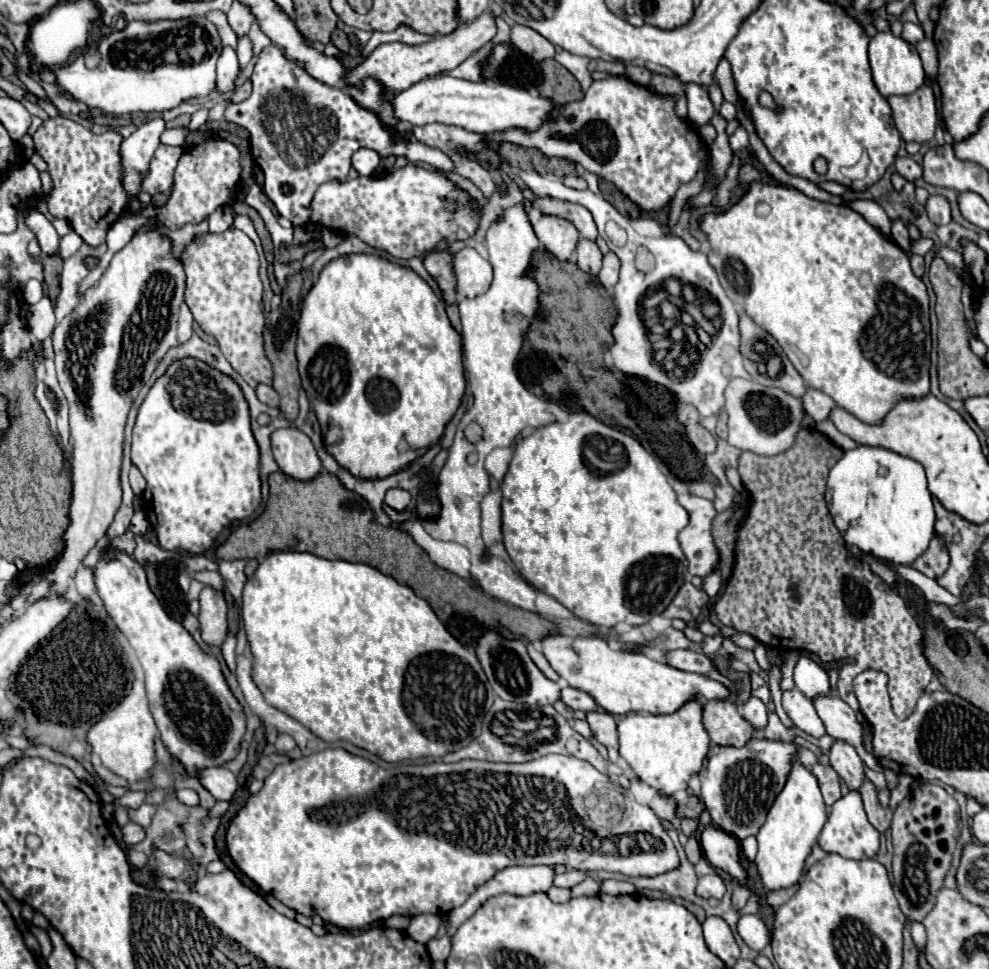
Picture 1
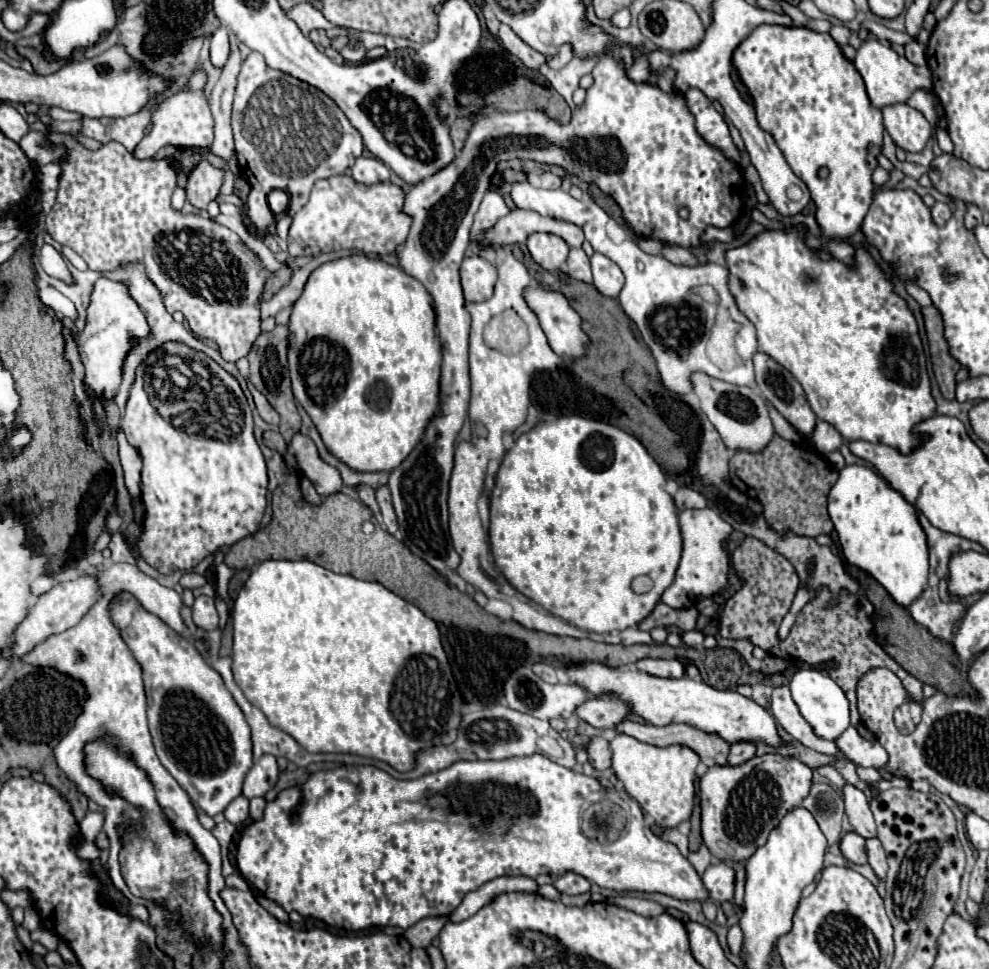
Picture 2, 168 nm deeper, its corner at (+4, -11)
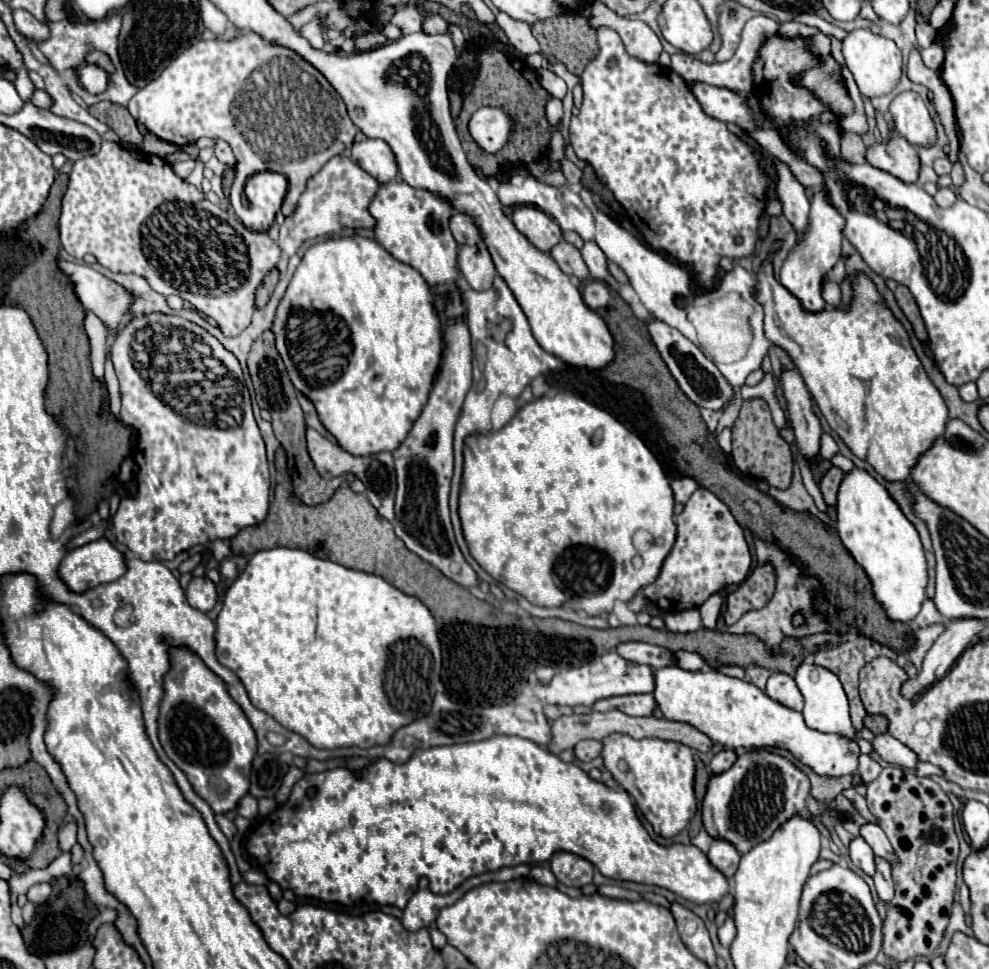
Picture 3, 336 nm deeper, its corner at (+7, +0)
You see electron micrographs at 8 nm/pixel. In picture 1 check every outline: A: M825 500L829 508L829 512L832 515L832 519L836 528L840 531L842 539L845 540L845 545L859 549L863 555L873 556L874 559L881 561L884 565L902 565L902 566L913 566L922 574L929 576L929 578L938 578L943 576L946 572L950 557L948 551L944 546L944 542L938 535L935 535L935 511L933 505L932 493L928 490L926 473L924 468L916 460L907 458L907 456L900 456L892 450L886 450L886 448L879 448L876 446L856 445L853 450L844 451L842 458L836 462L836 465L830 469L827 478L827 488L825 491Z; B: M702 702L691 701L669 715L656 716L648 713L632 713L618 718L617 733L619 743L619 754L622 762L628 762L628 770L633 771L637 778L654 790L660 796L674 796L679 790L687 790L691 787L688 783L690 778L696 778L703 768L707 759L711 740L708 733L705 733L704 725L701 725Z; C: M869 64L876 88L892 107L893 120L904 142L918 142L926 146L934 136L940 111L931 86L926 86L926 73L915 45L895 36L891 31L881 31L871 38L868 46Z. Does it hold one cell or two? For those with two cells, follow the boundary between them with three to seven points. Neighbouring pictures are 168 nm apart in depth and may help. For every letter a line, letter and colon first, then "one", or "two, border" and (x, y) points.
A: two, border (934, 534), (925, 550), (910, 564)
B: one
C: two, border (924, 85), (922, 84), (911, 93), (889, 95), (886, 98)

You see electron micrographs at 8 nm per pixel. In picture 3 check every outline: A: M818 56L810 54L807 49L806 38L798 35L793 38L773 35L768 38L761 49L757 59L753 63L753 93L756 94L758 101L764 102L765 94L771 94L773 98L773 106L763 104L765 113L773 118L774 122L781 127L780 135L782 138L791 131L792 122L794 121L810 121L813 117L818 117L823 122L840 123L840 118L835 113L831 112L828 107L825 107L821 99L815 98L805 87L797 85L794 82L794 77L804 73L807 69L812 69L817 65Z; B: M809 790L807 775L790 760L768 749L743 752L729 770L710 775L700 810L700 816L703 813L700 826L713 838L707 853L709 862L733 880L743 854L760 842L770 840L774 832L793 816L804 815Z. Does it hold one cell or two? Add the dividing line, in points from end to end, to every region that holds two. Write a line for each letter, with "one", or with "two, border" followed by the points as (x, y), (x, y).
A: one
B: two, border (713, 839), (722, 837), (741, 855)

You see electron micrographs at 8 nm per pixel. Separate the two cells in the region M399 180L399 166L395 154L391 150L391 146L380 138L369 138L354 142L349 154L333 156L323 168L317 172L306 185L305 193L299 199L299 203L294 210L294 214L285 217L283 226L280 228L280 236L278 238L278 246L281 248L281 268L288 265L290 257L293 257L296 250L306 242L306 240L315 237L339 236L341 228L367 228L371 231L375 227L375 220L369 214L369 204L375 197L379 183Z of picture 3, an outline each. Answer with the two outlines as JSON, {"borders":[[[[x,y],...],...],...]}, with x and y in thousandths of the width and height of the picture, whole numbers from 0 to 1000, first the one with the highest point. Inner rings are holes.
{"borders":[[[[384,142],[358,147],[353,161],[359,169],[377,182],[384,190],[403,186],[403,171],[395,151]]],[[[353,159],[337,161],[327,173],[321,178],[309,191],[308,199],[302,205],[302,209],[297,217],[297,221],[288,224],[286,233],[283,235],[283,244],[281,246],[281,254],[284,256],[284,277],[291,273],[293,265],[296,265],[299,258],[309,250],[309,248],[317,247],[319,245],[343,244],[345,235],[371,235],[375,238],[379,234],[379,227],[373,221],[373,211],[379,203],[383,188],[369,178],[363,170],[355,165]]]]}

